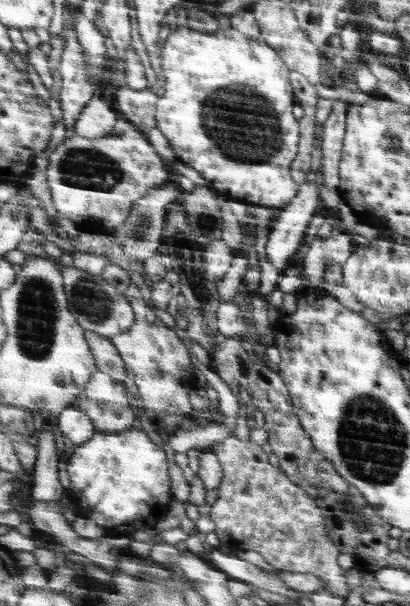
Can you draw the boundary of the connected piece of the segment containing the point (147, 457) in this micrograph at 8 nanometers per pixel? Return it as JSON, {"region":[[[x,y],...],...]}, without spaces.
{"region":[[[140,427],[114,433],[96,431],[87,442],[77,445],[65,462],[70,480],[67,492],[79,506],[80,516],[97,523],[106,532],[108,530],[115,532],[113,537],[125,537],[127,532],[127,538],[129,538],[129,532],[154,528],[159,520],[167,516],[167,508],[171,504],[167,454],[155,442],[151,442],[147,438],[147,433]]]}

